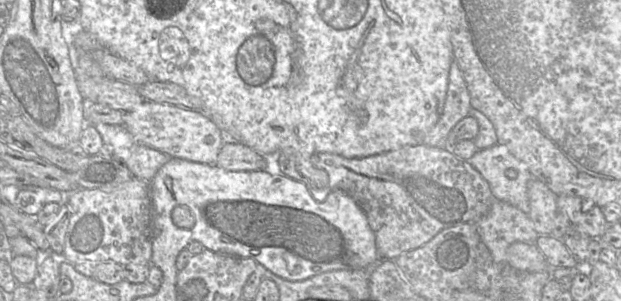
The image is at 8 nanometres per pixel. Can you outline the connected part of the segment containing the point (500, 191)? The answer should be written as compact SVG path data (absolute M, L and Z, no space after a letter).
M496 144L478 150L468 162L488 182L495 198L528 213L528 185L533 177L527 165L506 146Z

